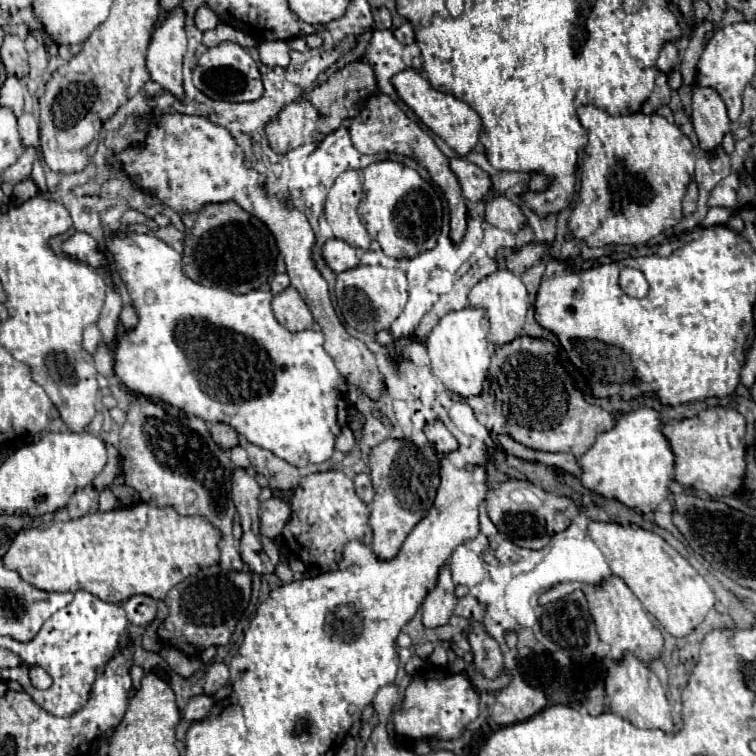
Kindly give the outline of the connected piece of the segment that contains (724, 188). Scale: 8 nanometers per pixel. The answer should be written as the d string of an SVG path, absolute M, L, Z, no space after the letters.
M732 172L730 176L726 176L726 180L722 178L710 192L708 198L708 206L720 206L720 208L736 208L736 192L740 186L740 174Z

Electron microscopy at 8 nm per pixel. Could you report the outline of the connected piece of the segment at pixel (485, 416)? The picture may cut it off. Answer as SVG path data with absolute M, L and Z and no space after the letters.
M520 336L498 348L492 356L488 382L492 392L488 396L492 398L476 396L466 402L474 408L476 418L488 430L510 434L528 448L542 452L568 452L578 458L594 444L598 434L614 426L614 416L610 416L610 412L588 404L582 392L574 388L572 378L556 360L554 344L548 340Z

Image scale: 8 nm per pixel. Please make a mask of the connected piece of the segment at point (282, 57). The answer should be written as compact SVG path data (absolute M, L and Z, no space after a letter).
M278 40L278 42L260 42L258 46L258 52L260 52L260 60L262 64L274 68L274 66L280 66L280 68L286 68L290 64L290 48L284 40Z

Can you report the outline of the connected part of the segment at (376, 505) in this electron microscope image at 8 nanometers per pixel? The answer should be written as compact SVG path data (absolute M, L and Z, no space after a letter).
M386 440L370 452L370 478L376 490L372 500L370 528L374 532L372 550L380 560L392 560L410 530L422 520L426 510L434 504L436 488L440 484L440 458L432 446L418 448L402 440Z

